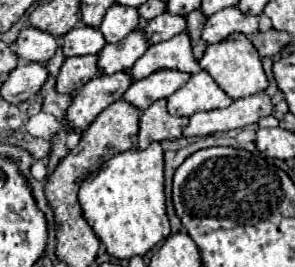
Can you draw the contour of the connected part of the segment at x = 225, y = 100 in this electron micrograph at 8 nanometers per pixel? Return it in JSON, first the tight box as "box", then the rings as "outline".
{"box":[168,72,232,116],"outline":[[[208,72],[194,74],[186,86],[168,98],[168,112],[174,116],[192,116],[196,112],[226,108],[232,98],[208,76]]]}

